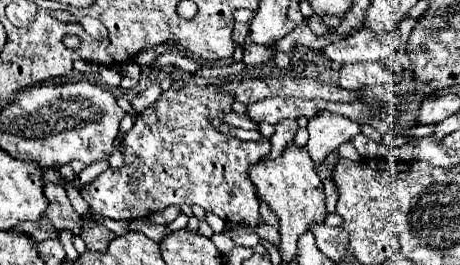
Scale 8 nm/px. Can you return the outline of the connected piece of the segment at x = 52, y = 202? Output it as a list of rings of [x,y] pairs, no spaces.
[[[47,183],[43,187],[43,193],[49,199],[49,207],[45,211],[45,217],[49,219],[49,223],[57,231],[69,229],[73,233],[79,233],[79,229],[81,229],[81,217],[75,213],[75,209],[73,209],[73,205],[71,205],[65,189],[61,185]]]

